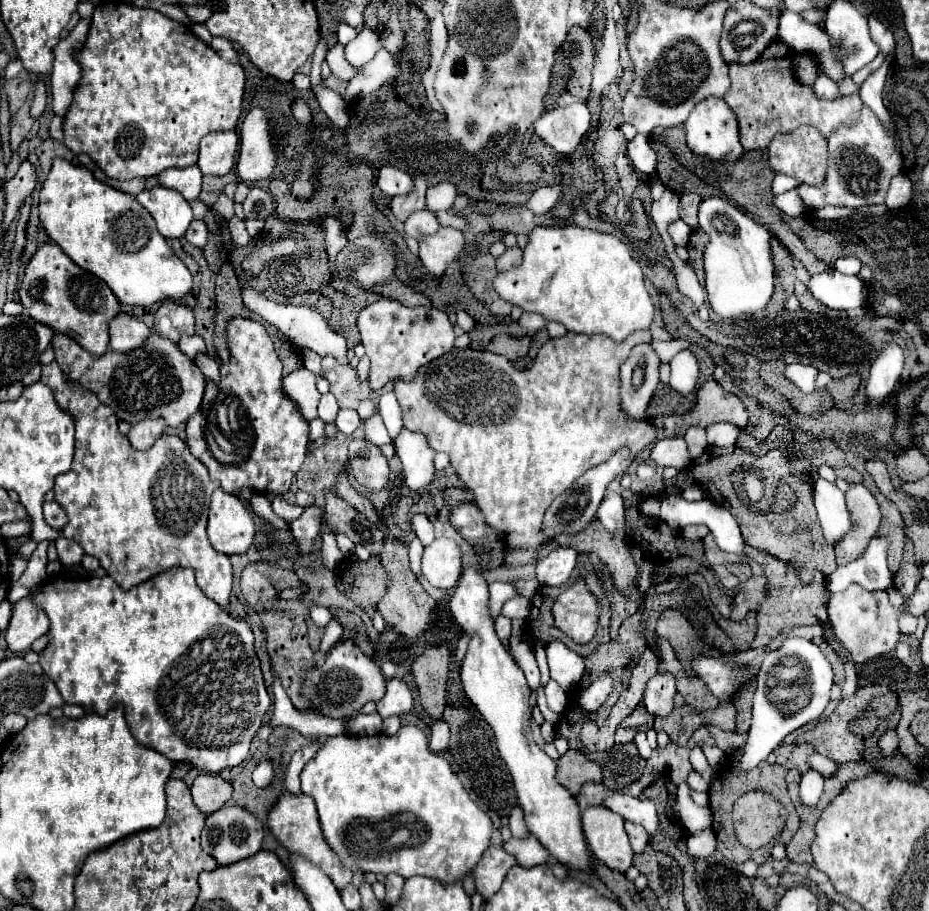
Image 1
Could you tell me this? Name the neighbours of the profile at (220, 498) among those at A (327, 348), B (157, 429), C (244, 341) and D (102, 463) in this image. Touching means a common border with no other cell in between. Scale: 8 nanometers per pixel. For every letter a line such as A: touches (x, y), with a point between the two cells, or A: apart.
A: apart
B: apart
C: touches (227, 491)
D: touches (206, 527)

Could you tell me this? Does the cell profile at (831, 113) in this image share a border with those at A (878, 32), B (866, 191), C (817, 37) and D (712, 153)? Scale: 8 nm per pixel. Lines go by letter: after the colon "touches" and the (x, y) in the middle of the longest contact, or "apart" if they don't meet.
A: apart
B: touches (848, 126)
C: touches (787, 45)
D: touches (737, 124)

